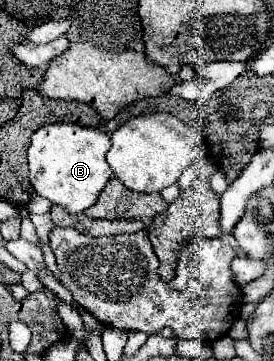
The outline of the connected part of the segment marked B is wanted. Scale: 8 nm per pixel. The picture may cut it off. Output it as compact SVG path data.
M55 123L37 129L31 135L31 145L27 149L29 179L35 193L47 197L53 205L63 205L71 215L83 213L97 203L99 193L113 175L105 161L109 147L111 137L105 131L81 127L77 123Z

